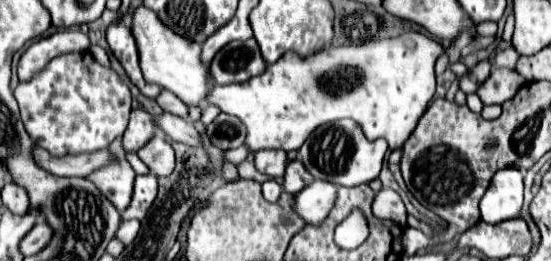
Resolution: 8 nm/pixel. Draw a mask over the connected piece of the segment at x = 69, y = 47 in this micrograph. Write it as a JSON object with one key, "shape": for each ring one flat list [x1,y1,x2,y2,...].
{"shape":[[59,30,47,38,35,40,21,56,19,60,19,80,29,80,39,68,47,64,47,60,63,54,63,52,75,52,75,50,87,50,89,48,89,36,81,30]]}

